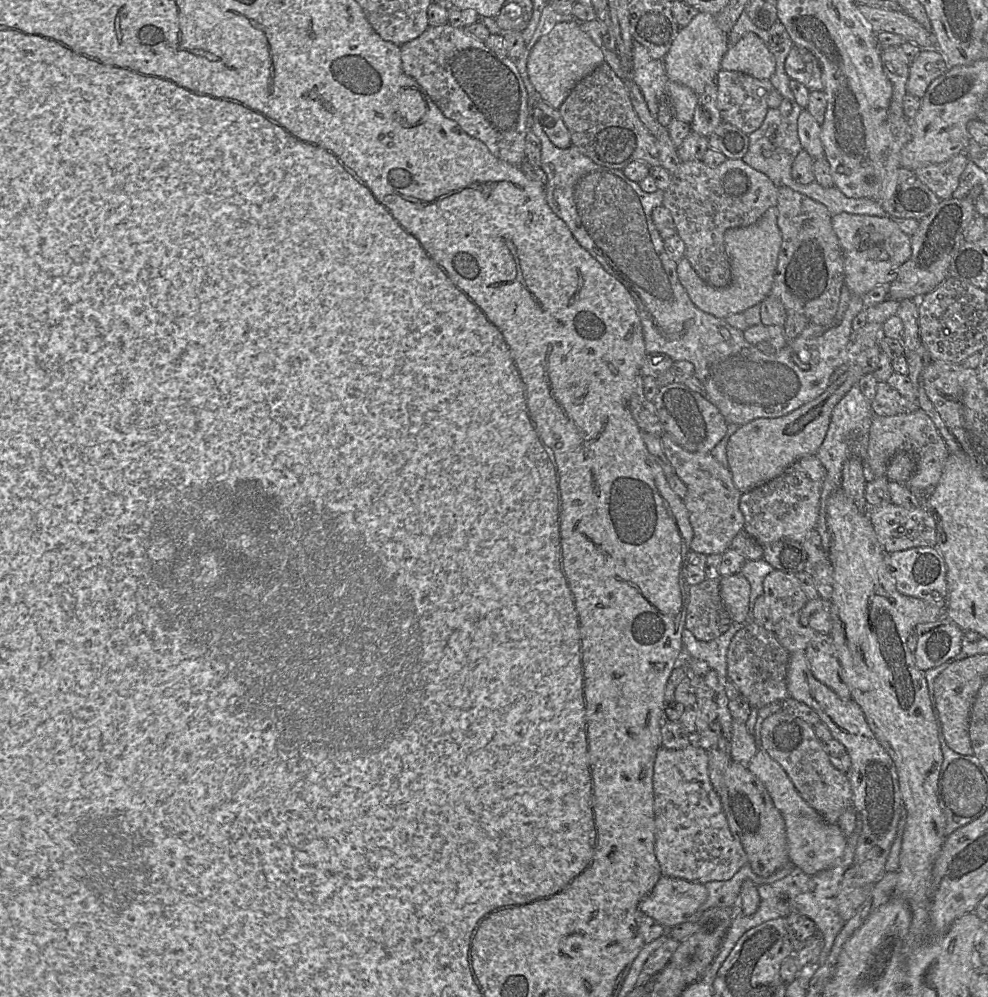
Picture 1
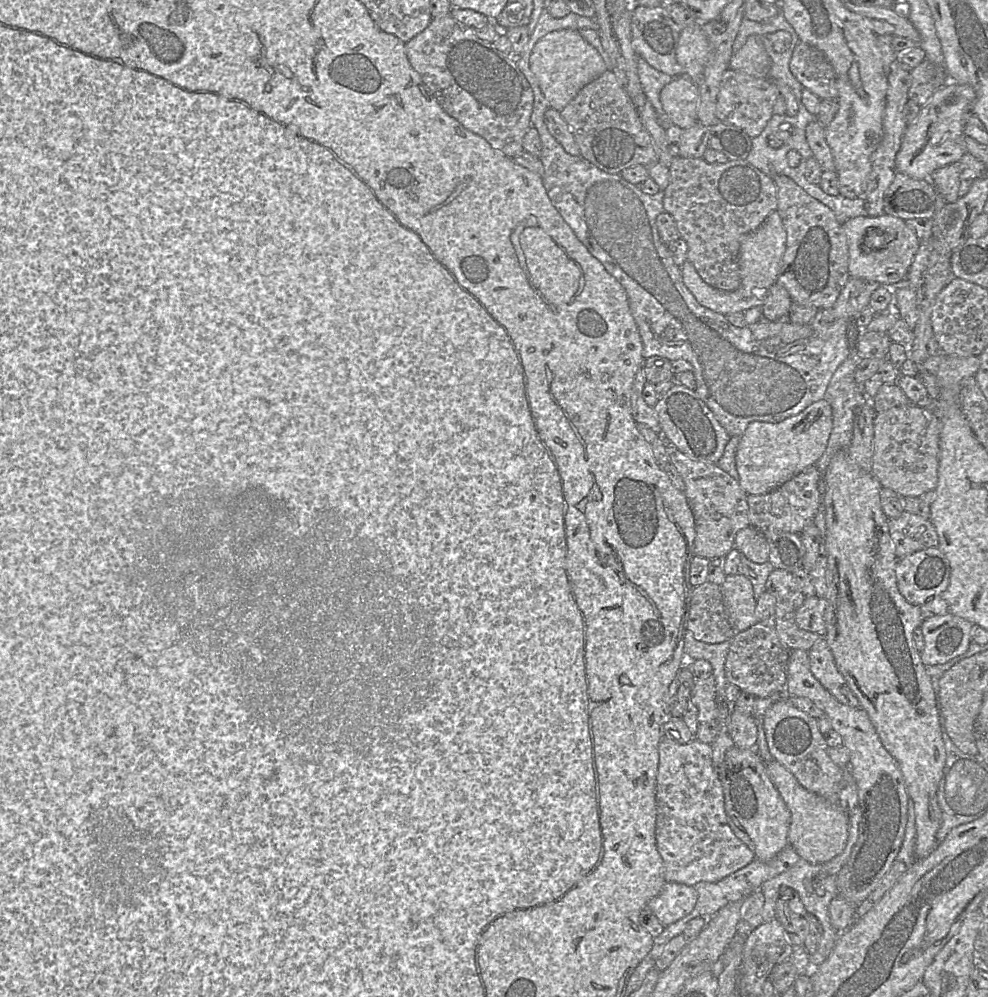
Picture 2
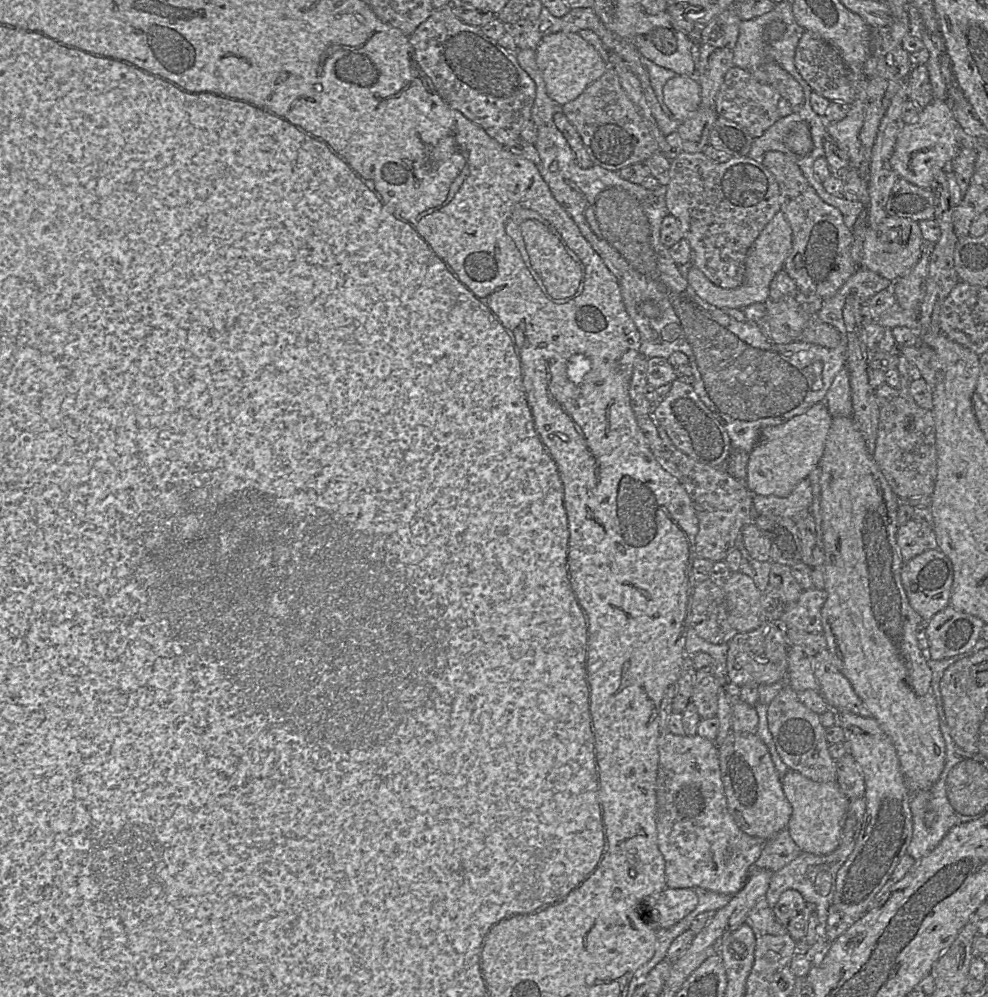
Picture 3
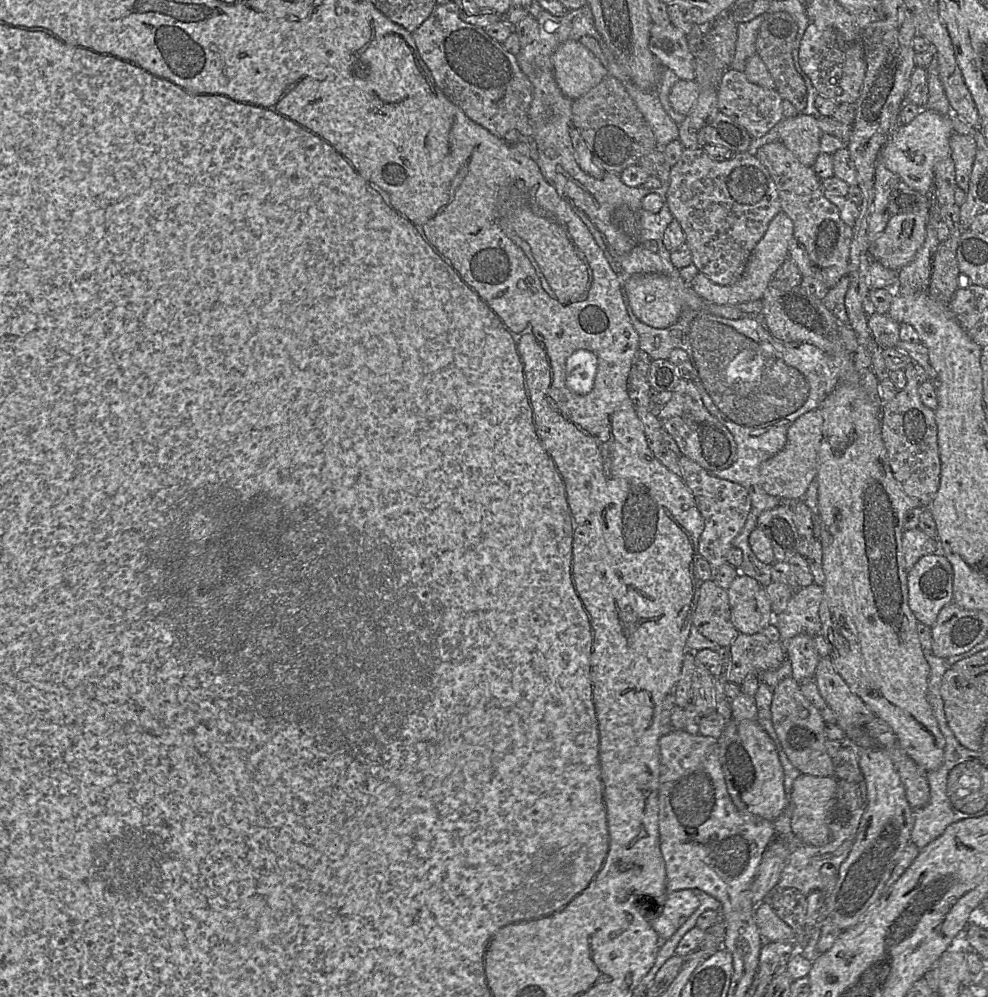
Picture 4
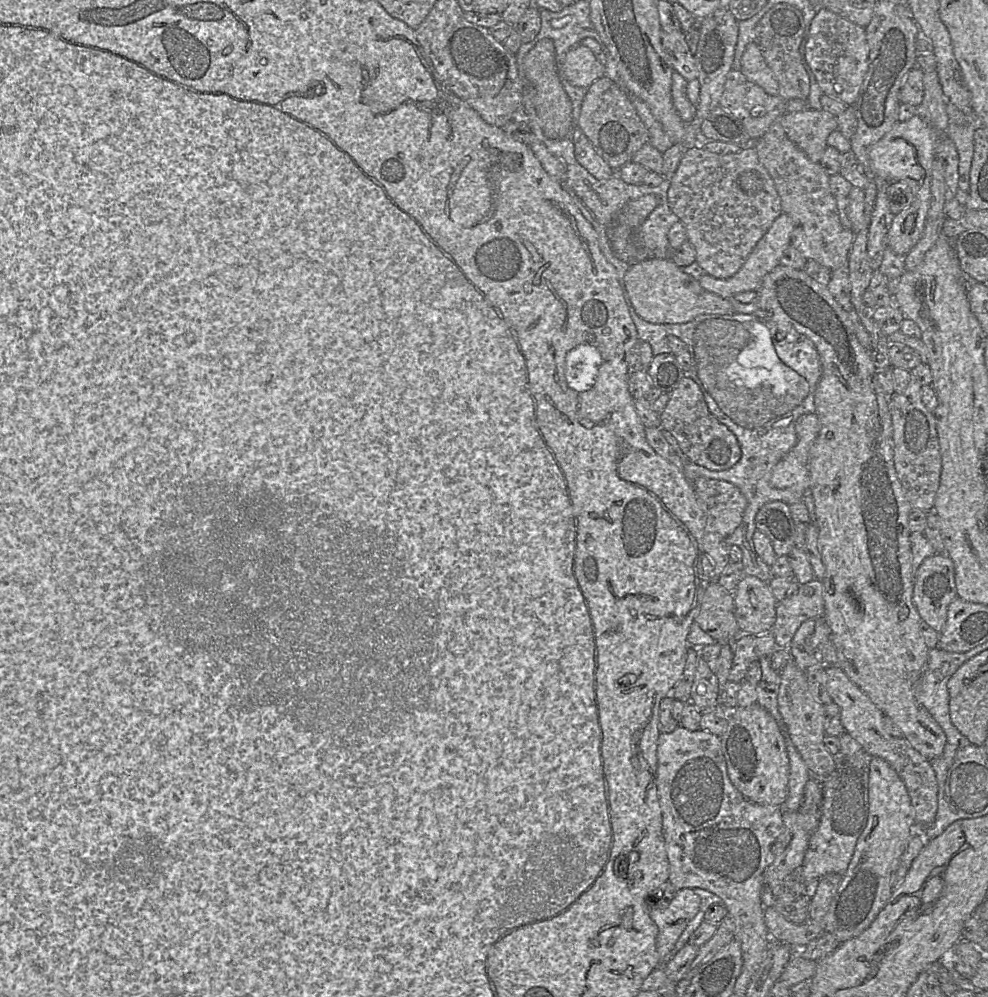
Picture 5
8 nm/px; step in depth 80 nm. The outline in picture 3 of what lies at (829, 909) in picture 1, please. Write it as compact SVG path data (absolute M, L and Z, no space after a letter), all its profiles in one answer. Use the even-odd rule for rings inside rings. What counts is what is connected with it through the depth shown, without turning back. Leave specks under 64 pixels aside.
M864 796L855 800L850 800L840 844L832 853L818 856L801 851L796 859L779 871L773 873L770 879L765 898L772 909L778 902L781 894L788 889L797 890L802 895L807 905L815 906L818 916L816 941L811 946L806 946L804 940L802 942L797 942L798 951L805 951L805 956L812 965L819 965L830 949L831 942L827 938L826 931L828 909L832 904L834 897L837 873L854 849L855 842L862 826L865 809L866 801Z

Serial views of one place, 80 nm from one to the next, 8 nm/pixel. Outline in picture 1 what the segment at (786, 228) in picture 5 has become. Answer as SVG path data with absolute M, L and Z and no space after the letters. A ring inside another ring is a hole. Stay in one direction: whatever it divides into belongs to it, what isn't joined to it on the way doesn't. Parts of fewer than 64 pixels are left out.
M771 206L756 222L746 227L729 228L724 234L726 253L731 265L731 281L725 287L706 283L684 256L677 262L677 275L693 304L717 318L726 318L734 313L761 304L770 294L776 272L782 235L777 224L777 207Z

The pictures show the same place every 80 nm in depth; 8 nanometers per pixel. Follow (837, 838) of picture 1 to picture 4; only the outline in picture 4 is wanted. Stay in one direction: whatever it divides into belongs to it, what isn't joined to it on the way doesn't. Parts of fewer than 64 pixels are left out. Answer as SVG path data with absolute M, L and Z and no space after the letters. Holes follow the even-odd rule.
M800 774L789 793L791 801L791 830L798 841L810 846L823 846L830 838L829 822L836 802L837 779Z

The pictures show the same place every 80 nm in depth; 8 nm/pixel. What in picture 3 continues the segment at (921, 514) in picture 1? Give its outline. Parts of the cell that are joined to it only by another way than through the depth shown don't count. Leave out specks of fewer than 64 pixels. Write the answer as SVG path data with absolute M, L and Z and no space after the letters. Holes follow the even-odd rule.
M914 519L898 526L896 542L903 564L927 550L938 548L934 530Z

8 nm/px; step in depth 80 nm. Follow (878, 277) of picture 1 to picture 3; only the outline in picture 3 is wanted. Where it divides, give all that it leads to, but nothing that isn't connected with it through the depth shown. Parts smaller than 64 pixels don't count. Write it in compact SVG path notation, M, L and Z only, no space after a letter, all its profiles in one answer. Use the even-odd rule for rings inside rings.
M888 215L876 226L867 226L859 267L864 267L895 282L914 267L926 245L917 221Z

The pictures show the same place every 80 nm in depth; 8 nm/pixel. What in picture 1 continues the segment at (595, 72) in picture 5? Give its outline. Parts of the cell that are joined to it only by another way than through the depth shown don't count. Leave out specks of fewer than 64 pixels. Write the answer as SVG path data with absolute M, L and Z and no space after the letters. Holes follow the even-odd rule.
M577 21L561 22L546 35L542 36L532 48L528 57L527 71L529 80L541 99L554 109L559 109L574 87L598 66L604 63L604 56L600 48L584 33Z

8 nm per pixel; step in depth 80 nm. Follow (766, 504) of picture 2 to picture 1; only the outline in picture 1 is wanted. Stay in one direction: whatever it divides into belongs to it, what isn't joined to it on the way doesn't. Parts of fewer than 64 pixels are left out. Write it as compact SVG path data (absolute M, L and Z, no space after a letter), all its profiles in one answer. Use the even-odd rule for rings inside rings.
M816 455L802 457L781 475L742 493L739 508L744 516L745 531L762 546L788 538L803 543L814 529L820 510L820 495L826 469Z

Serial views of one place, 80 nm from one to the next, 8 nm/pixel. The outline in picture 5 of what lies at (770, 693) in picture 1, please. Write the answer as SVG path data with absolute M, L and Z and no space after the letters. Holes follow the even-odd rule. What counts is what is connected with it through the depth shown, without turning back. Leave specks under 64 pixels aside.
M772 631L758 635L738 635L728 681L741 683L752 662L762 657L771 657L777 649L779 647Z

